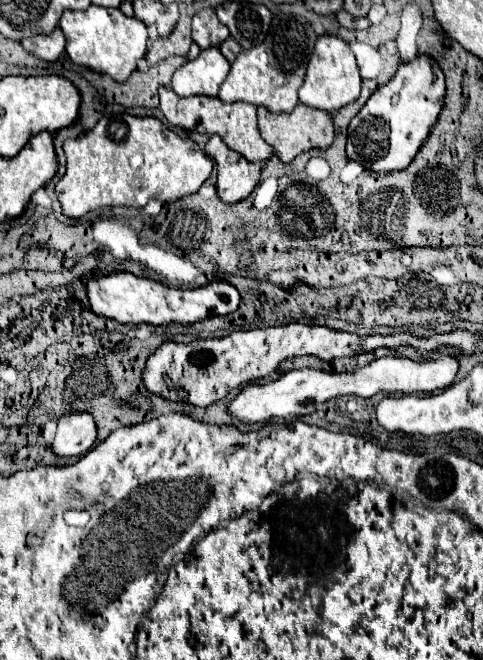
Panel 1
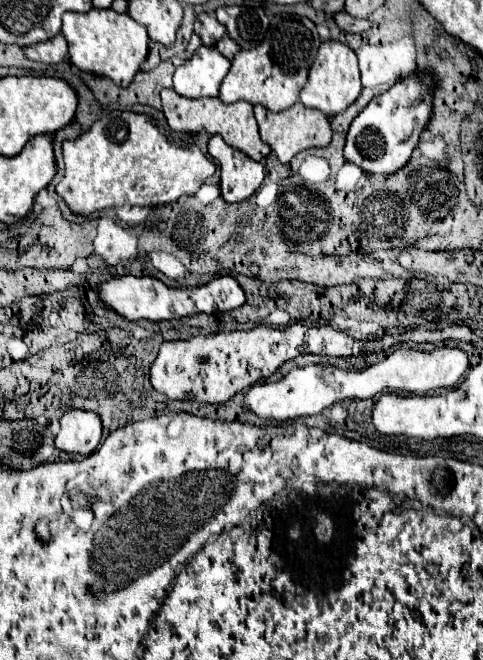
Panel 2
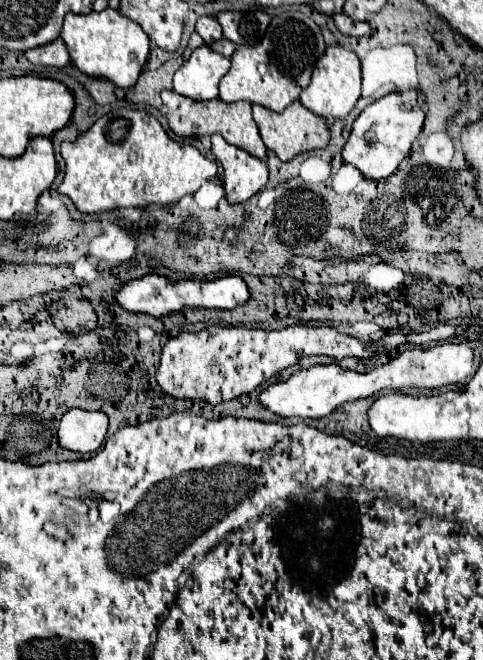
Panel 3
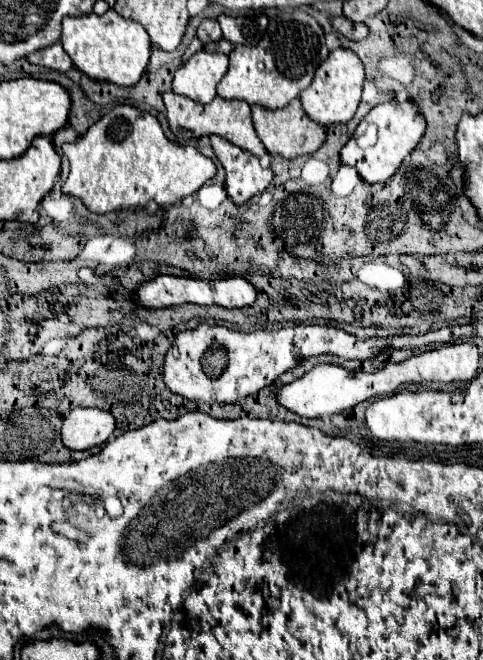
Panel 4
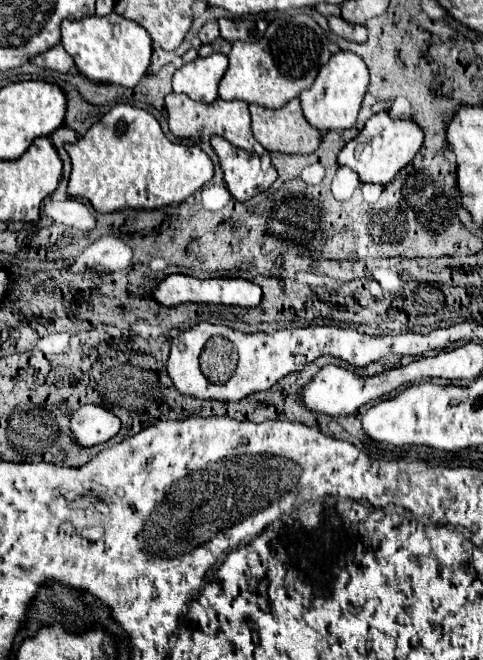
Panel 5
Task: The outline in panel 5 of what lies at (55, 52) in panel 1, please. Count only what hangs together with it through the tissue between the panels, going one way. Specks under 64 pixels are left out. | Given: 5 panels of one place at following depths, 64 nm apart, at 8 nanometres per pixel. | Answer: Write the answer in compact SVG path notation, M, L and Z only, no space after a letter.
M62 44L50 48L48 52L42 52L42 54L34 56L34 58L32 58L32 64L40 66L40 68L46 68L46 70L62 72L62 74L68 74L68 72L72 72L72 68L74 68L74 60L72 60L72 56L62 48Z

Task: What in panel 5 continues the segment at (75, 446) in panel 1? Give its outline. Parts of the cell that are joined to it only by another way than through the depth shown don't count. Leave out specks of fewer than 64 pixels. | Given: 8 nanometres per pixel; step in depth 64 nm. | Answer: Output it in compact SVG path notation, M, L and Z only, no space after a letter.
M86 404L76 410L70 422L72 436L80 446L104 444L120 432L120 426L122 422L118 416L96 404Z

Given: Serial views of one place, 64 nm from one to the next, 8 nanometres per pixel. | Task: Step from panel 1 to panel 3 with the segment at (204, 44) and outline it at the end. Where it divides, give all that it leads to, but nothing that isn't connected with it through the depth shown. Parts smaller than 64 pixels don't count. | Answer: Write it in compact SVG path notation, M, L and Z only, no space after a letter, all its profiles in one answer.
M202 16L196 22L196 32L202 36L206 44L212 44L216 40L222 40L222 28L214 16Z

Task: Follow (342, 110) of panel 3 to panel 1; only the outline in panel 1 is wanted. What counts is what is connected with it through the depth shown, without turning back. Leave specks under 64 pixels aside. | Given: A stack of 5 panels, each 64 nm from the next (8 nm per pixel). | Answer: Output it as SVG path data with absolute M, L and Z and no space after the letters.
M320 36L314 48L314 54L308 62L308 70L306 70L306 80L298 92L298 98L302 104L318 108L318 110L326 110L328 114L336 114L342 106L358 100L360 96L360 74L358 74L358 66L356 66L356 58L354 52L350 50L350 46L340 40L338 36Z

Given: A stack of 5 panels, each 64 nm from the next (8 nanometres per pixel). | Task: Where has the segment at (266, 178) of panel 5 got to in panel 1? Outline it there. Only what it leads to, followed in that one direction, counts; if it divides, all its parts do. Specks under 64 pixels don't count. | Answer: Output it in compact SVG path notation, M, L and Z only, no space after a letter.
M212 136L204 150L212 156L218 168L216 190L220 200L226 204L236 204L248 198L260 182L262 164L242 158L238 152L230 150L220 136Z

